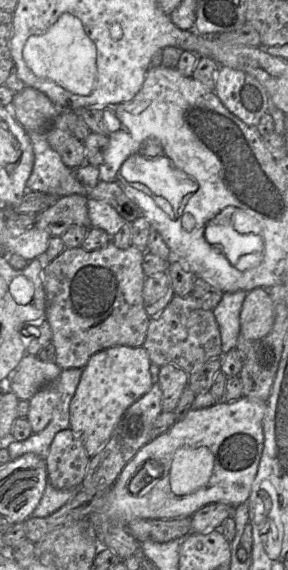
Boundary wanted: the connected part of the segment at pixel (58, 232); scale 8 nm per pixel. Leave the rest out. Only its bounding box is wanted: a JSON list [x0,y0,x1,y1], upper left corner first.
[35,194,90,236]

